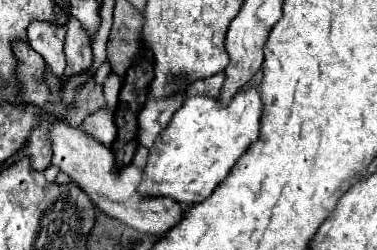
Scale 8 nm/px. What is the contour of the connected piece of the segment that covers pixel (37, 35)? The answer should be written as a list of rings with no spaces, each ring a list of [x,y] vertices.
[[[31,21],[31,25],[27,27],[27,39],[29,39],[29,45],[45,59],[47,85],[49,85],[51,93],[55,95],[57,89],[61,87],[61,79],[65,75],[66,58],[63,55],[65,27],[49,23],[49,21]]]

